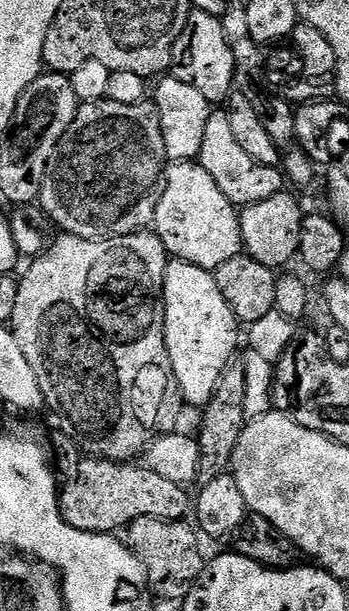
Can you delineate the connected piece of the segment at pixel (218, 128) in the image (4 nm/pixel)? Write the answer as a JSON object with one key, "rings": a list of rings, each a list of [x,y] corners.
{"rings":[[[213,111],[209,115],[209,123],[205,123],[205,143],[201,143],[197,161],[205,171],[209,171],[213,183],[217,183],[217,187],[221,187],[223,194],[237,207],[256,205],[273,195],[284,192],[284,174],[276,166],[262,165],[249,159],[248,153],[241,148],[241,143],[237,143],[233,135],[230,112]]]}

